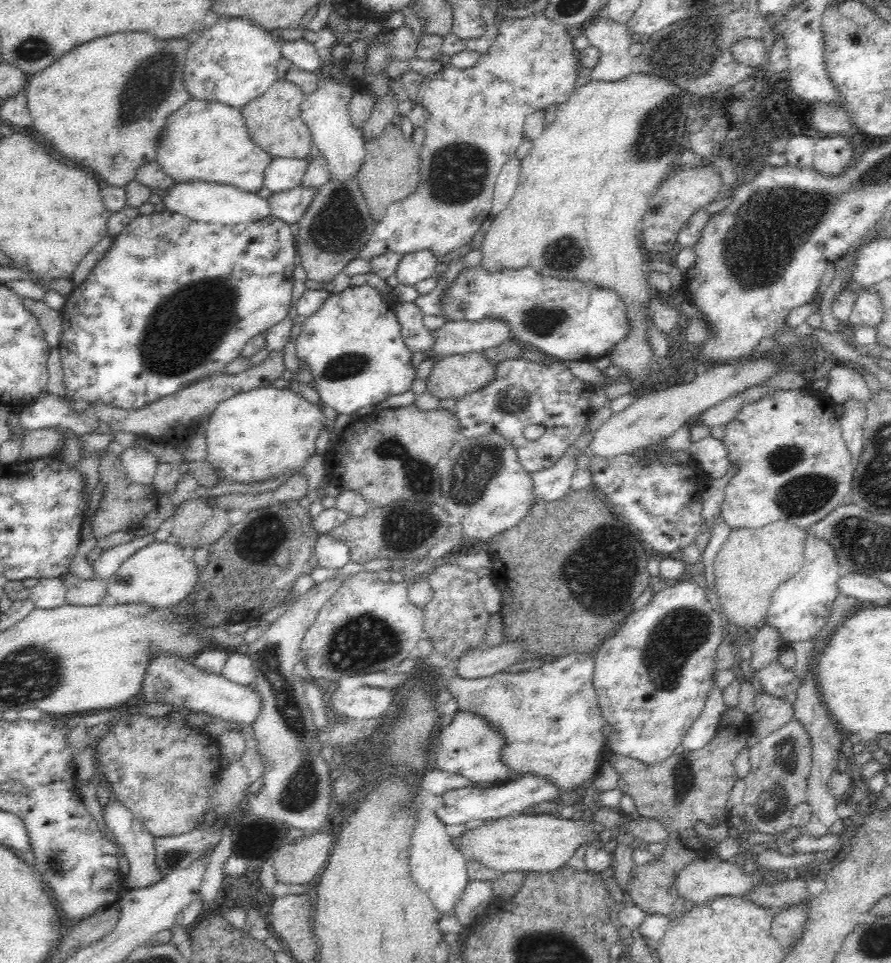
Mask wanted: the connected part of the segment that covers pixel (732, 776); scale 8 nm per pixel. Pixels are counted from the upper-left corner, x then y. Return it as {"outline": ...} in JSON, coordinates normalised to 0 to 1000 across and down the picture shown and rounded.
{"outline":[[[827,733],[814,736],[804,762],[790,777],[755,783],[736,793],[725,794],[707,786],[681,782],[680,789],[689,796],[694,807],[694,818],[700,826],[709,828],[717,847],[738,852],[749,865],[745,885],[733,895],[714,899],[706,916],[707,933],[726,950],[743,949],[754,954],[771,946],[770,934],[761,927],[758,912],[779,893],[791,892],[800,886],[780,863],[783,853],[799,860],[816,855],[818,844],[815,843],[815,835],[828,808],[823,791],[828,781],[837,777],[837,768],[845,762],[840,746]]]}

